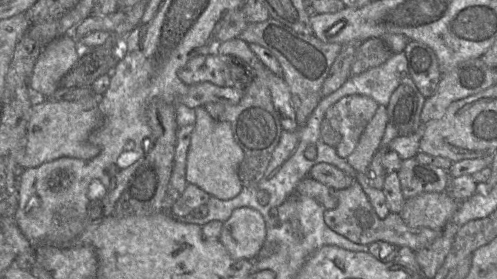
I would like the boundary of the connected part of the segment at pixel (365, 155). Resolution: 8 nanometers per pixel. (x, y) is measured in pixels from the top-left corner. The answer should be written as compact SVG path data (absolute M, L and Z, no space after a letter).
M379 105L374 116L365 127L354 151L346 158L357 172L365 174L374 154L379 150L381 140L389 122L387 108Z

